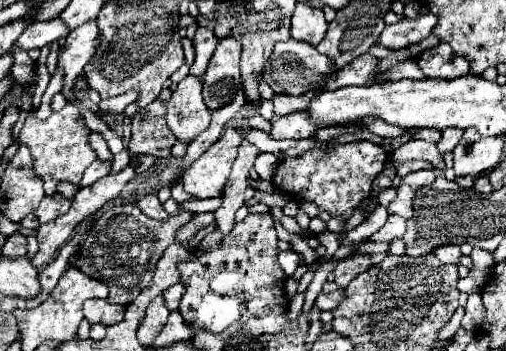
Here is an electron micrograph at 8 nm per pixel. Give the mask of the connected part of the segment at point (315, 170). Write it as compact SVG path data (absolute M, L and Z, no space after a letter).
M372 141L334 143L328 145L326 149L310 149L298 157L282 159L276 167L274 183L280 191L290 193L290 197L294 199L312 201L320 209L348 219L354 207L362 199L370 197L372 181L386 167L386 163L388 163L386 149Z

